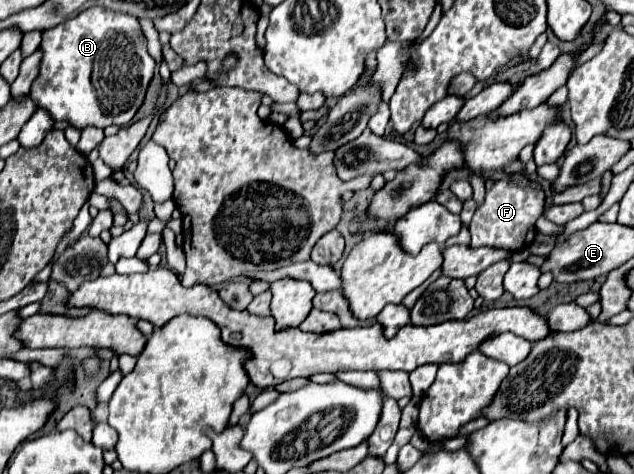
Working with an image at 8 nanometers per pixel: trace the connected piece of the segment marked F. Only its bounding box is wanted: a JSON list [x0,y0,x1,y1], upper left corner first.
[470,179,544,251]

